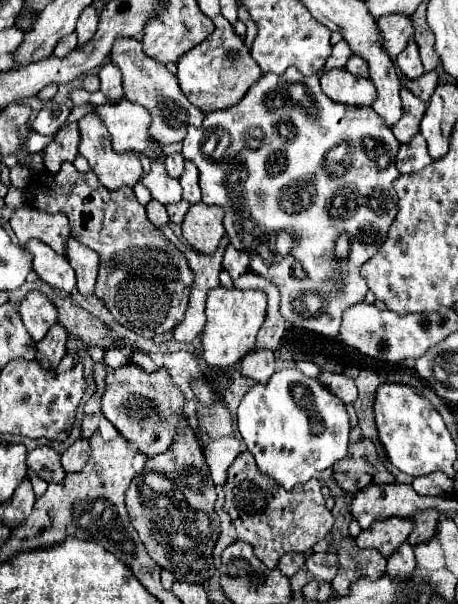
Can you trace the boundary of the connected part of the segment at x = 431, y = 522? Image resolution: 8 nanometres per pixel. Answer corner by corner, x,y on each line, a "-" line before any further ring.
413,514
411,516
415,520
415,530
409,536
411,546
419,546
423,542
429,542
435,534
437,534
437,522
439,522
439,514

